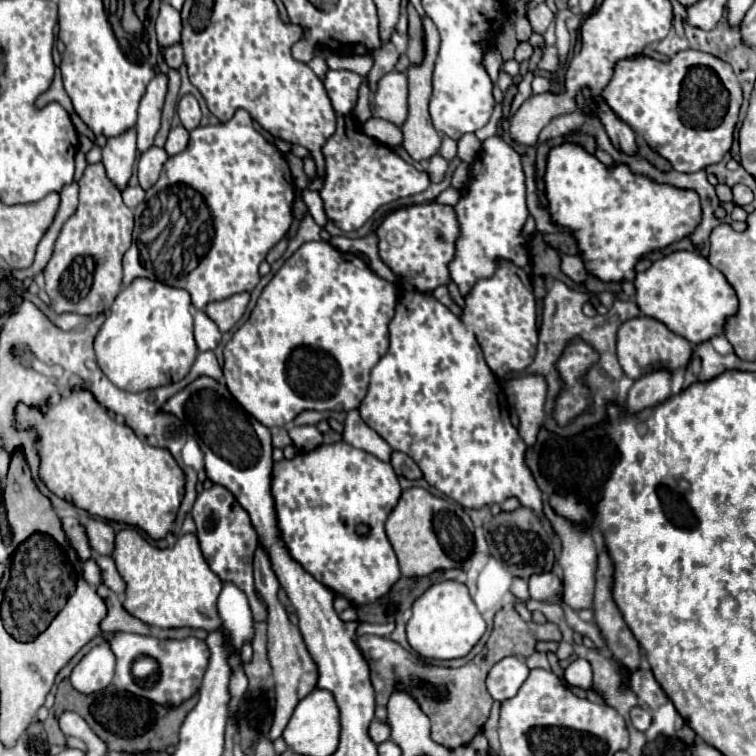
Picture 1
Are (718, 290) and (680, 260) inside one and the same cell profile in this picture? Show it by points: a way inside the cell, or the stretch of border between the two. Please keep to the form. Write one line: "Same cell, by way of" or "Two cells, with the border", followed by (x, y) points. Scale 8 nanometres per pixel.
Same cell, by way of (699, 273)

